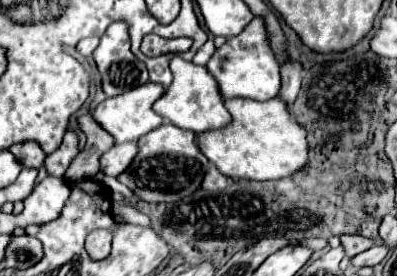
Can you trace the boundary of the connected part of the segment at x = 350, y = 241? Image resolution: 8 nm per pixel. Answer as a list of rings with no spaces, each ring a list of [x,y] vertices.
[[[346,234],[346,236],[340,236],[340,242],[344,246],[344,252],[348,258],[354,258],[356,254],[368,250],[370,246],[374,246],[374,242],[370,238],[364,238],[364,236],[356,236],[356,234]]]

